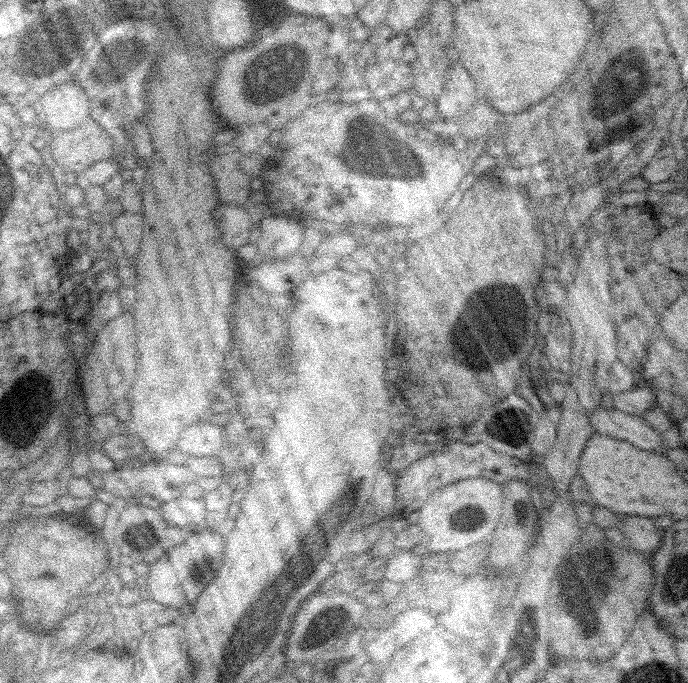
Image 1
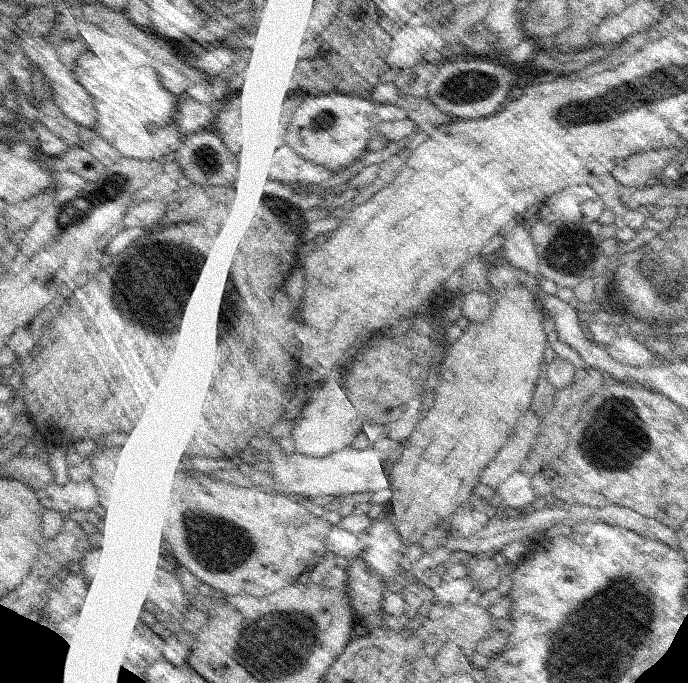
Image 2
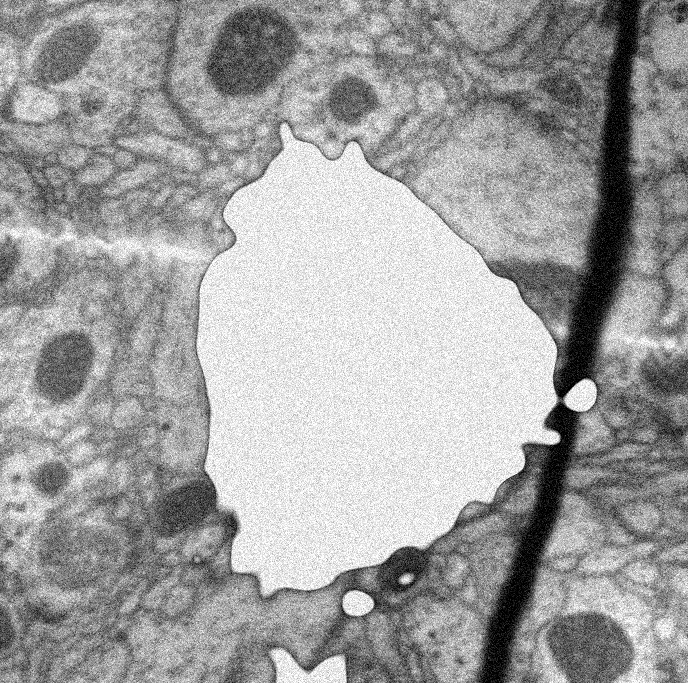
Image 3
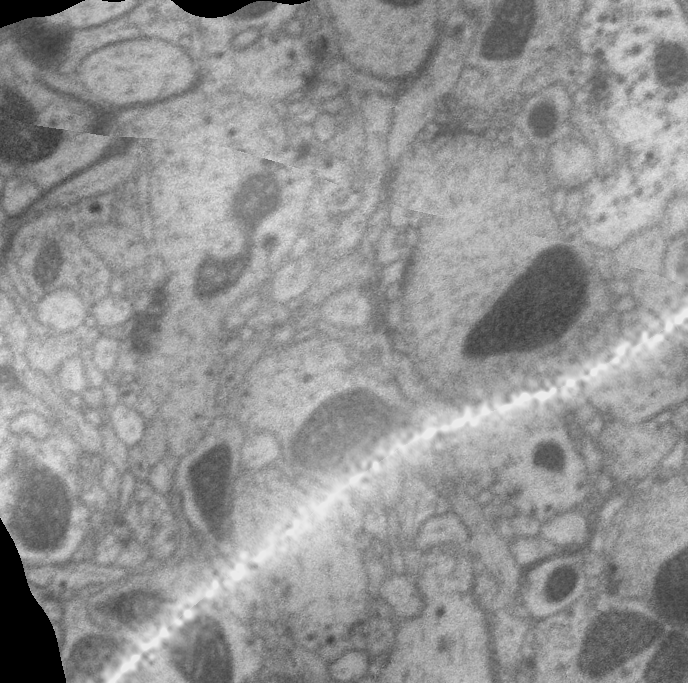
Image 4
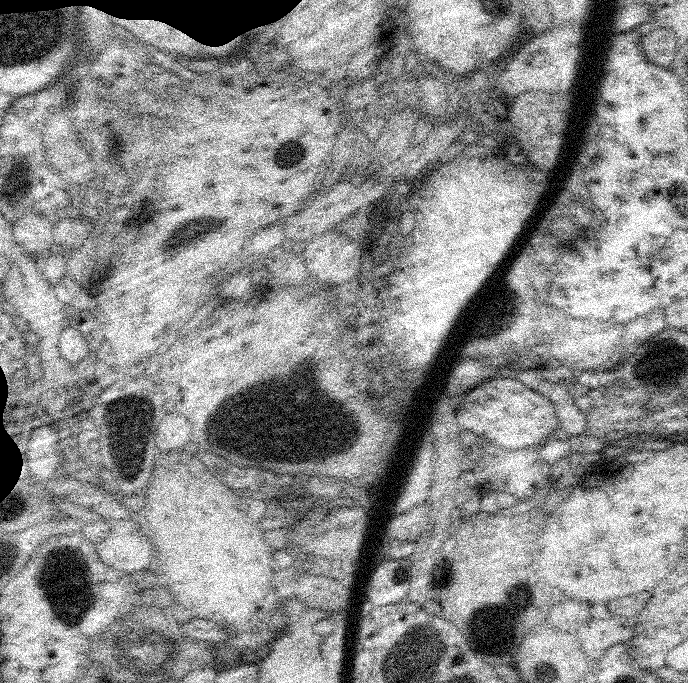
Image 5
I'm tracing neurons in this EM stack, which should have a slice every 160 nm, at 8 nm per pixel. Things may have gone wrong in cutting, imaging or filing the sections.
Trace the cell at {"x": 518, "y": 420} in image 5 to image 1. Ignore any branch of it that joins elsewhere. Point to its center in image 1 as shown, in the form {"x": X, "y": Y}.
{"x": 623, "y": 479}

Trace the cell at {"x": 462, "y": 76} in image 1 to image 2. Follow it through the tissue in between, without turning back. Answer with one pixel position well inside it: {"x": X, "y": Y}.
{"x": 74, "y": 495}

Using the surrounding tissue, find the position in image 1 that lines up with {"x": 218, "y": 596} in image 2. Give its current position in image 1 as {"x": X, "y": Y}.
{"x": 342, "y": 94}

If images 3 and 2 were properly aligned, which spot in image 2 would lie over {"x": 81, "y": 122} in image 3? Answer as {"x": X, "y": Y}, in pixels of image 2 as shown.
{"x": 436, "y": 647}

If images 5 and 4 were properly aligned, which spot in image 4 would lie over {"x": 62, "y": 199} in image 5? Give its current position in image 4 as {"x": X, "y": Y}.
{"x": 91, "y": 280}

